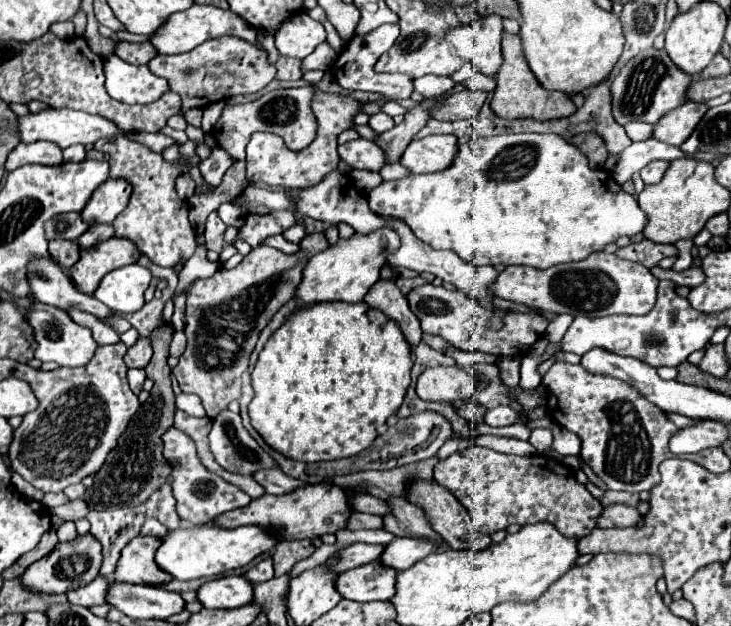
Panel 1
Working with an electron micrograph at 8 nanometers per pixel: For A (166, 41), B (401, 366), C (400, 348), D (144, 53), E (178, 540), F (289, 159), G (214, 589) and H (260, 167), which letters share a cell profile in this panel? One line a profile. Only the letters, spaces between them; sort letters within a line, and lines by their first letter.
A
B C
D
E
F H
G

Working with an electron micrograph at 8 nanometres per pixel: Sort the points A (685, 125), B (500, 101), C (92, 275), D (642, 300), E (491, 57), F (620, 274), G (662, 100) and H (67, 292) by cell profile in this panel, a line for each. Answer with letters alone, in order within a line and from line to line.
A
B
C
D F
E
G
H

